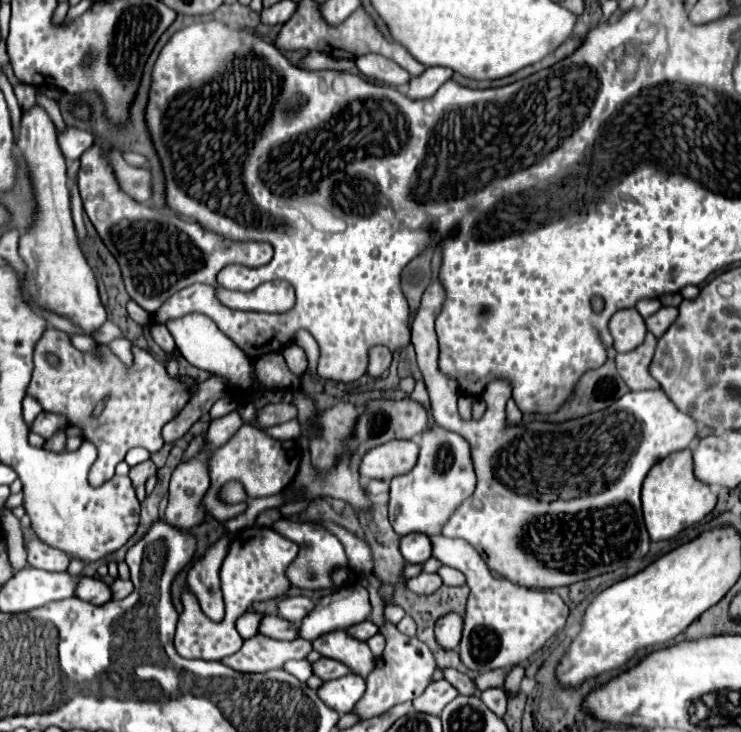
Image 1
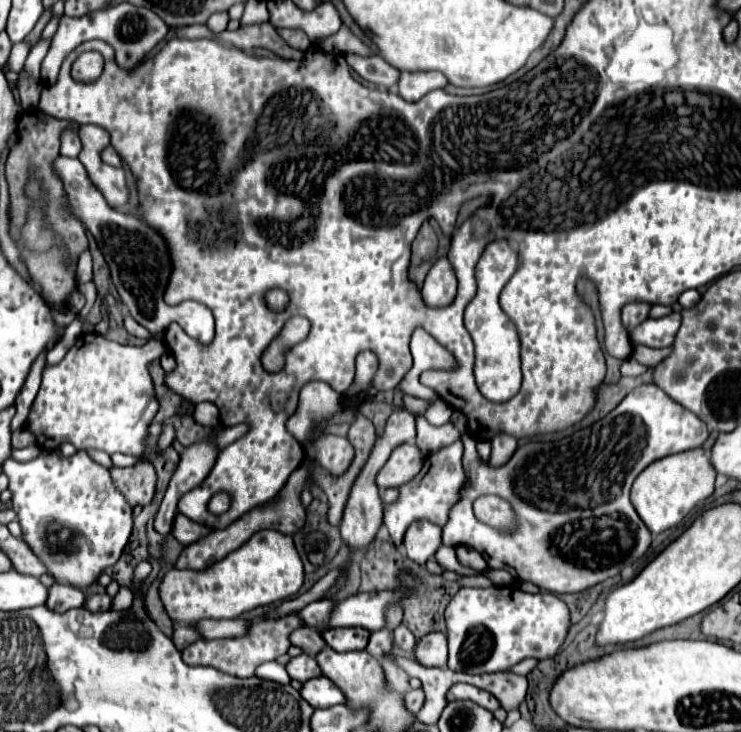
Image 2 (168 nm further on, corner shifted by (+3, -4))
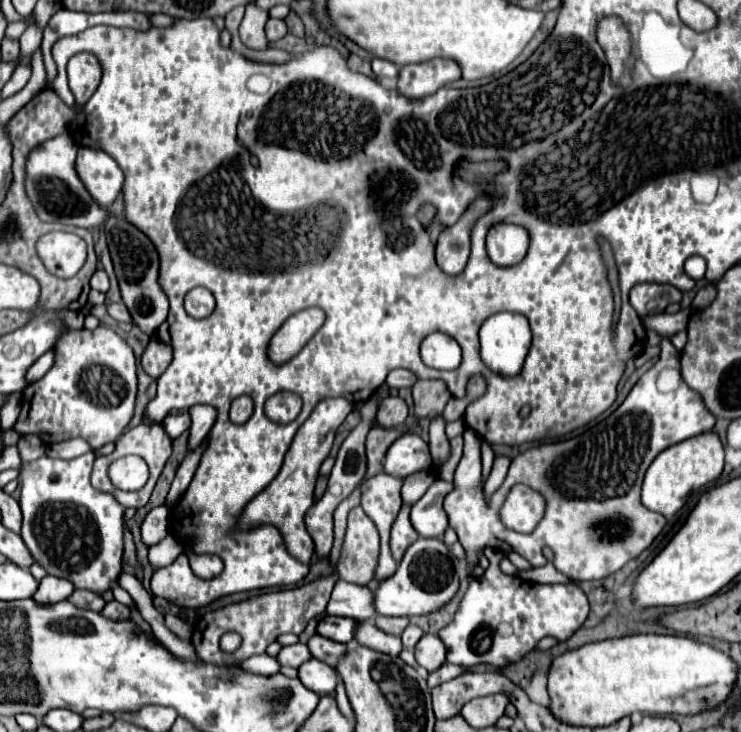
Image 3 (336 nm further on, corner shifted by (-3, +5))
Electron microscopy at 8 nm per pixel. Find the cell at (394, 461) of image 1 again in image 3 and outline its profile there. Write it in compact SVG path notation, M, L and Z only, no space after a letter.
M403 434L399 436L391 448L387 450L385 456L385 472L397 478L407 478L409 474L415 474L423 468L431 466L431 452L429 452L429 444L423 442L417 434Z

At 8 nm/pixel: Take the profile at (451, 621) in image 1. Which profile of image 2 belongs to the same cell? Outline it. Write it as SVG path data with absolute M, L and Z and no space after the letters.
M429 633L417 641L415 659L423 667L447 667L447 637L445 633Z

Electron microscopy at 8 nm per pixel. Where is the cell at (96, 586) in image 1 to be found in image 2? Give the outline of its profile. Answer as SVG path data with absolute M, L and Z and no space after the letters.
M55 583L49 587L49 597L45 601L45 607L57 613L65 613L73 607L83 607L83 601L85 601L85 595L81 589L63 585L63 583Z

